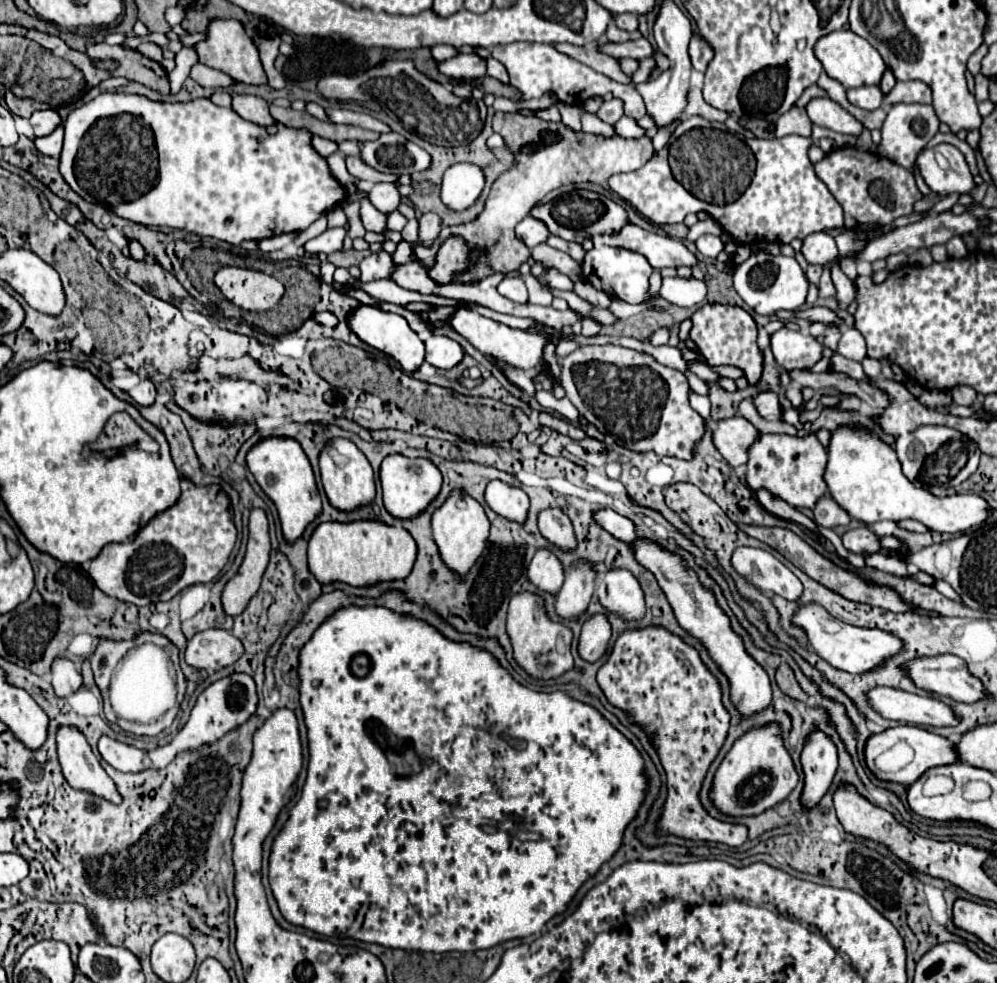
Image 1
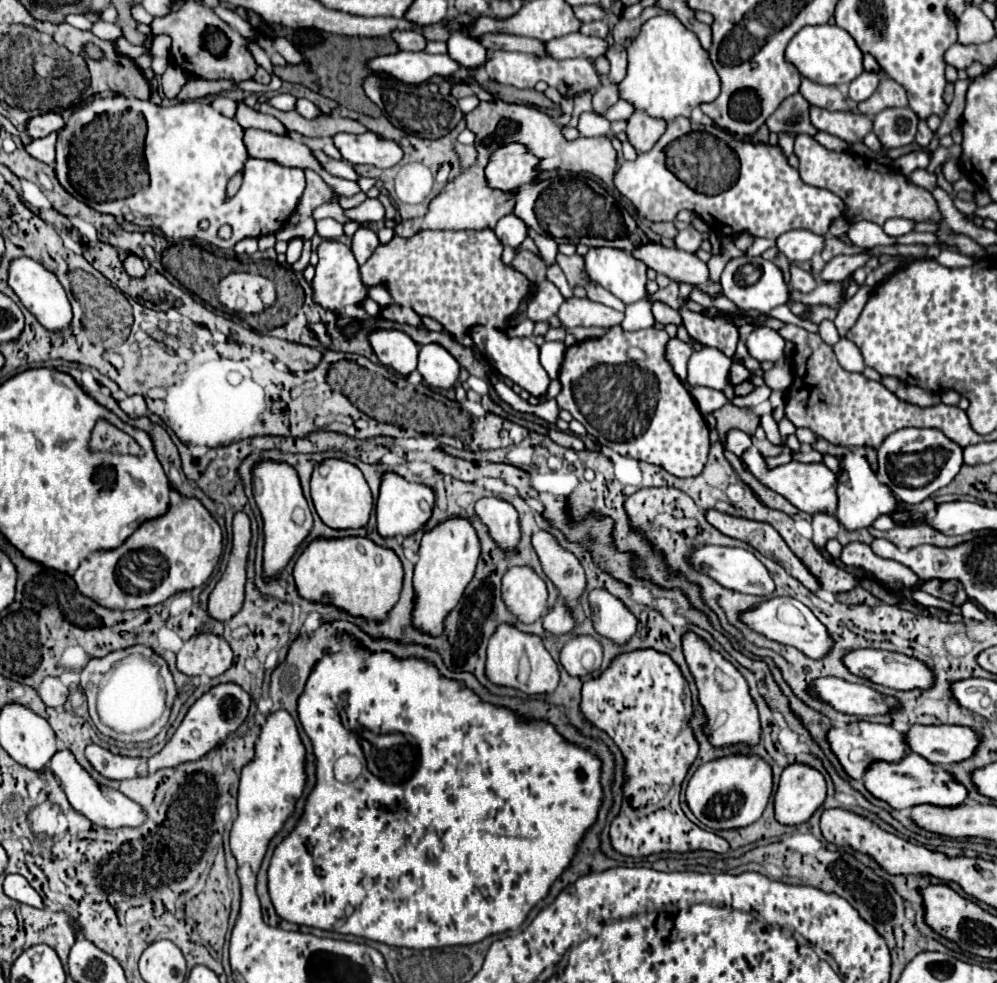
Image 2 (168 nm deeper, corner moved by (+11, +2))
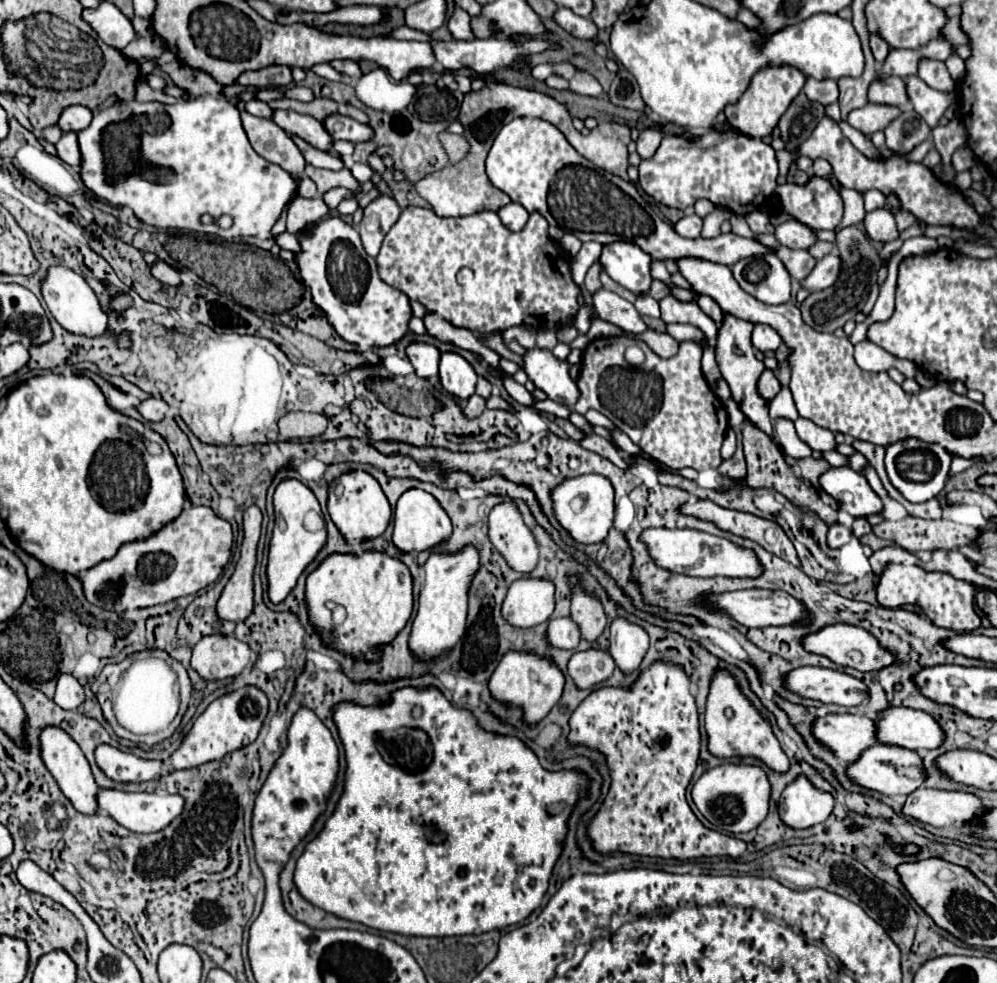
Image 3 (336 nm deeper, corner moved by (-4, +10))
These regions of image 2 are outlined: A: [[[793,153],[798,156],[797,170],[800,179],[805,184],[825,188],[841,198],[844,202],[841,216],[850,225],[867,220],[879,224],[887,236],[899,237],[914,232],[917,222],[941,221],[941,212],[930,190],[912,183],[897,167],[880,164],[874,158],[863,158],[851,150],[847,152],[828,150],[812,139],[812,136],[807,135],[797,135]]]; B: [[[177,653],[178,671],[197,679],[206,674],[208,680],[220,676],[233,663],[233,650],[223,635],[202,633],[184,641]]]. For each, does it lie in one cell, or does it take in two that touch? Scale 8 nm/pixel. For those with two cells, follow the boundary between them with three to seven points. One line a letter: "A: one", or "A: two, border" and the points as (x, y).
A: two, border (916, 222), (913, 219), (897, 216), (890, 217), (882, 226)
B: one

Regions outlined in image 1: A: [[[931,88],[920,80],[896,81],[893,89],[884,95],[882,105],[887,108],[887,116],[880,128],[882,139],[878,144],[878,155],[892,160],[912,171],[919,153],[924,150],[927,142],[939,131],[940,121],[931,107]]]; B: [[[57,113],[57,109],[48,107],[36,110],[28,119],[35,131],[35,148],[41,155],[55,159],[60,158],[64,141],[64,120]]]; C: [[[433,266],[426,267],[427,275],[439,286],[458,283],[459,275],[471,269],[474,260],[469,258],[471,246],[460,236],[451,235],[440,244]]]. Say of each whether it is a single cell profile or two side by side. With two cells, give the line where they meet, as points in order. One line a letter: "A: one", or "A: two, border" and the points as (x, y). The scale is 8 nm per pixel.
A: two, border (929, 105), (918, 102), (899, 102), (887, 108)
B: two, border (62, 126), (58, 125), (50, 133), (35, 137)
C: one

